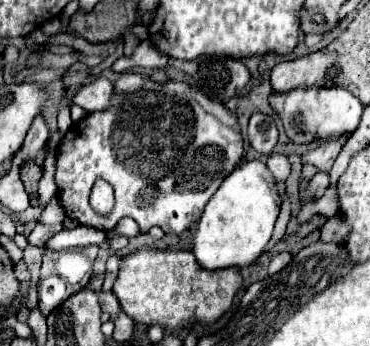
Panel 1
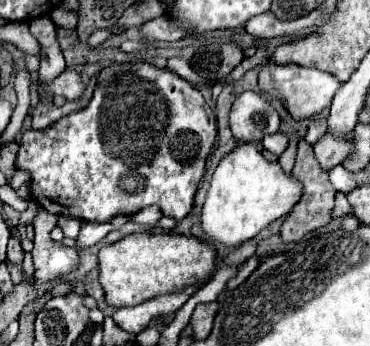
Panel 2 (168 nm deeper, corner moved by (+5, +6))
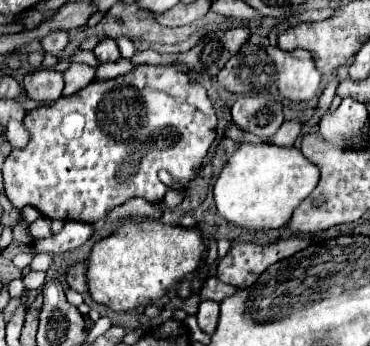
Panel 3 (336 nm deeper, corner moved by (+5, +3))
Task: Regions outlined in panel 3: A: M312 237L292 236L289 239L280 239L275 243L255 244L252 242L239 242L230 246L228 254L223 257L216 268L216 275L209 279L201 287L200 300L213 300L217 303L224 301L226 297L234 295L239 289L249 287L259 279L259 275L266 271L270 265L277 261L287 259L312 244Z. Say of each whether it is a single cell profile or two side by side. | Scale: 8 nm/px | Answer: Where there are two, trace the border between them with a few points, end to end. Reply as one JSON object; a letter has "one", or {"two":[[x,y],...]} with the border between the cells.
{"A":{"two":[[216,275],[224,282],[239,288]]}}

